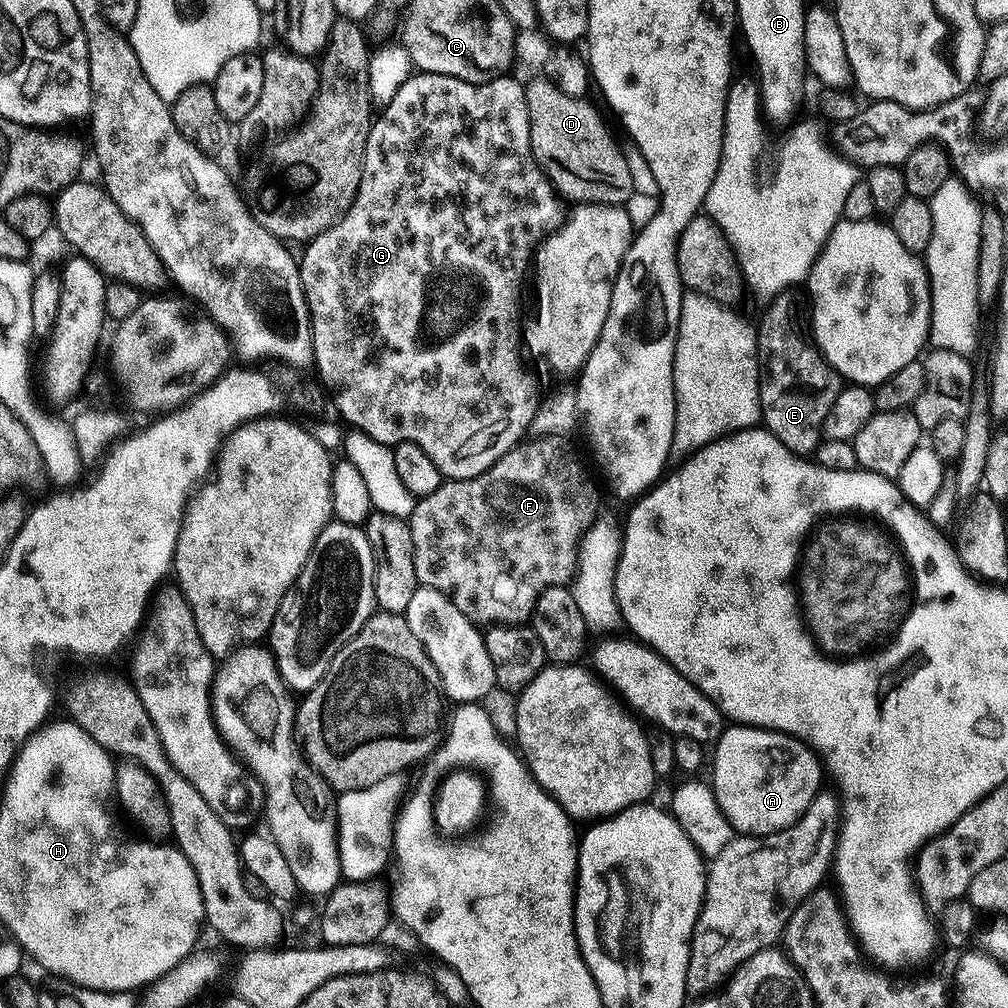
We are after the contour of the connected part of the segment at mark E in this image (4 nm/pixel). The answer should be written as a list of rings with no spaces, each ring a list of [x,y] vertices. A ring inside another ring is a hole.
[[[781,294],[767,305],[768,308],[760,316],[760,324],[756,329],[756,355],[760,362],[760,419],[763,427],[782,442],[797,456],[807,457],[815,453],[824,435],[826,414],[830,414],[830,406],[834,406],[834,398],[838,398],[842,387],[842,378],[835,372],[824,356],[816,349],[815,343],[803,340],[795,332],[796,324],[792,319],[796,316],[796,308],[792,305],[791,295]]]

